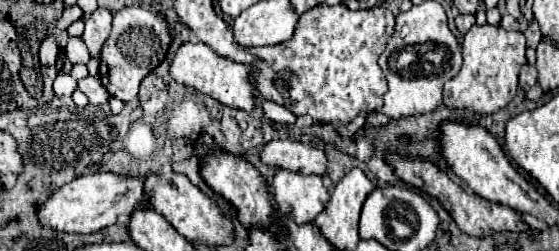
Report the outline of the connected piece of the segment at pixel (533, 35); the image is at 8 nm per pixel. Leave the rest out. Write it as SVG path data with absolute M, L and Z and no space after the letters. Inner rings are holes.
M533 21L533 23L529 25L529 29L525 31L525 37L527 37L527 47L537 47L537 45L539 45L539 41L543 39L543 35L541 35L541 31L539 31L537 21Z

